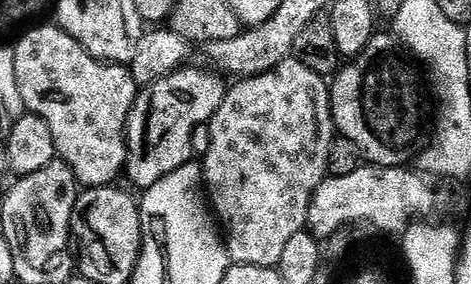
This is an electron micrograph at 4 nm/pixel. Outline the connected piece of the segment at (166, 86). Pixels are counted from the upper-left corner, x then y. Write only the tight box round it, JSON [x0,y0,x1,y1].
[125,69,224,191]

